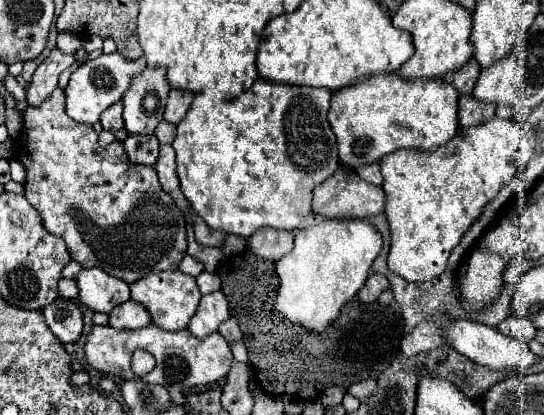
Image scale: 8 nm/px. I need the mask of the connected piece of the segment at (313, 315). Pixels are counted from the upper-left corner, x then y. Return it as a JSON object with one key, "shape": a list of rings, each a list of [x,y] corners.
{"shape":[[[330,218],[316,226],[298,230],[294,240],[294,250],[276,262],[280,286],[278,286],[274,310],[284,318],[288,318],[292,324],[304,326],[312,332],[326,330],[328,324],[338,316],[340,308],[358,294],[380,250],[382,250],[382,236],[376,230],[376,226],[366,222],[364,218]]]}

